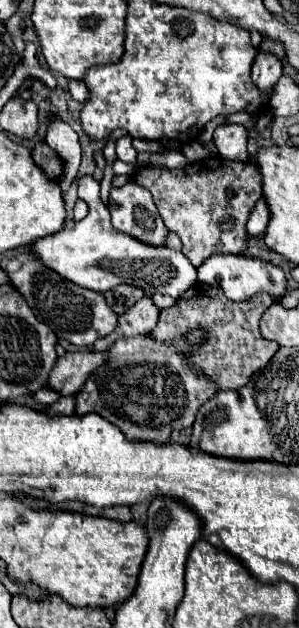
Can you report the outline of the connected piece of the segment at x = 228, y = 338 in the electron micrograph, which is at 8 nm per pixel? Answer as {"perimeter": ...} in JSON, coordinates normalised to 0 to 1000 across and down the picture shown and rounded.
{"perimeter":[[[656,451],[589,479],[589,486],[575,492],[548,492],[535,498],[535,508],[528,508],[522,524],[508,527],[508,537],[522,543],[562,543],[562,546],[582,546],[589,553],[615,556],[622,527],[662,524],[662,521],[689,524],[702,530],[702,540],[662,559],[649,559],[635,565],[635,575],[649,581],[662,581],[696,600],[709,600],[736,613],[736,623],[803,619],[930,559],[916,543],[883,540],[863,524],[876,498],[910,482],[916,482],[916,476],[896,473],[896,467],[856,467],[856,473],[843,479],[763,479],[763,473],[749,473],[742,460],[696,457],[696,454],[676,457],[669,451]]]}

